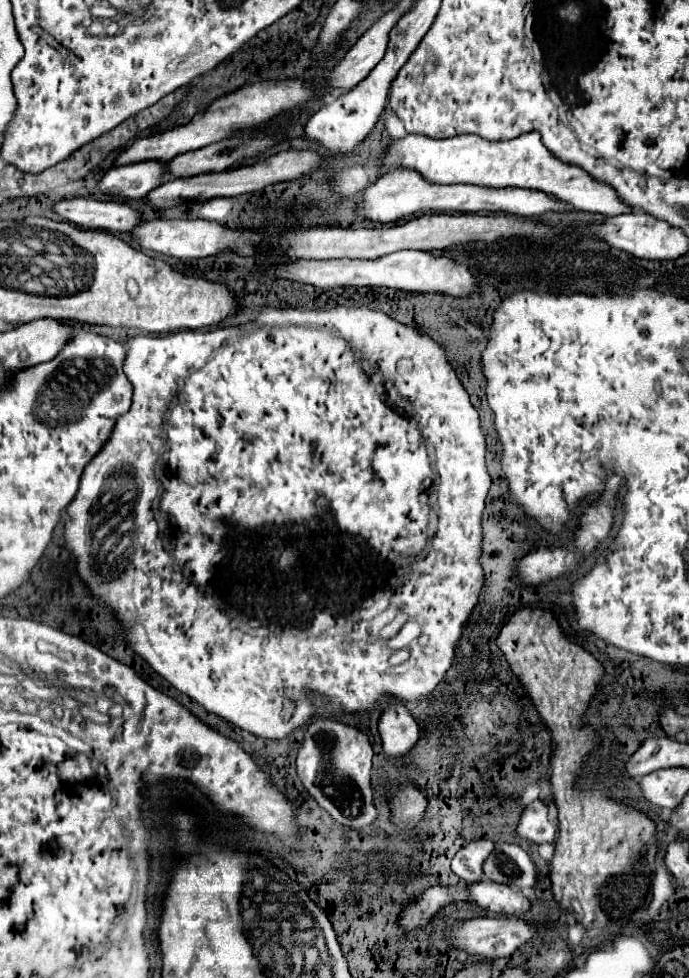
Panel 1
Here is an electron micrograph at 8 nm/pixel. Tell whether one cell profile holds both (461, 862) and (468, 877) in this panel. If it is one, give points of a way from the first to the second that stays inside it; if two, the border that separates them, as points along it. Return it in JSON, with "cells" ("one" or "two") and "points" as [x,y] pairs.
{"cells":"one","points":[[460,870]]}

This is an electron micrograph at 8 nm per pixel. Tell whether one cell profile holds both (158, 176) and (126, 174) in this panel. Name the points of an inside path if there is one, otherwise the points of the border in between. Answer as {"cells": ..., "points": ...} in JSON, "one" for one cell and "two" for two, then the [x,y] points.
{"cells":"one","points":[[142,171]]}

